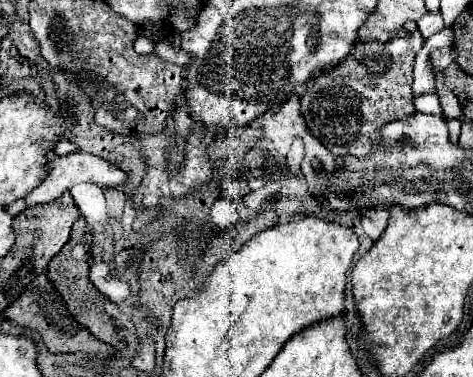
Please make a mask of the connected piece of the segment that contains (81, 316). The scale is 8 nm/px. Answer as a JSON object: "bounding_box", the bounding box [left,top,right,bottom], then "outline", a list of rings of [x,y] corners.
{"bounding_box":[47,218,125,348],"outline":[[[79,218],[75,224],[73,224],[73,230],[71,230],[71,236],[69,236],[69,242],[61,248],[61,252],[49,262],[49,270],[47,270],[47,276],[49,276],[49,282],[55,286],[55,290],[59,292],[67,306],[67,310],[71,312],[71,316],[83,326],[87,328],[95,338],[99,338],[101,342],[113,346],[113,348],[123,348],[125,342],[121,340],[119,336],[119,330],[117,326],[111,322],[109,314],[105,312],[105,304],[107,304],[107,298],[91,284],[89,280],[89,260],[91,260],[91,228],[87,226],[85,218]]]}

